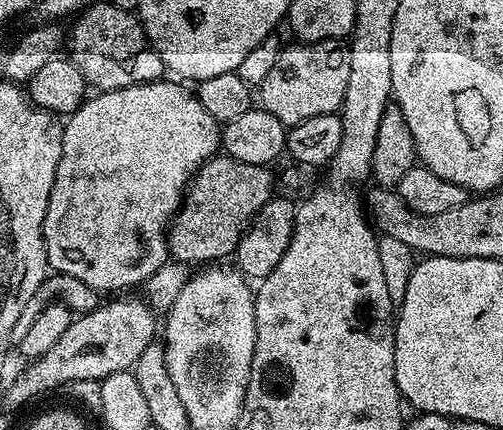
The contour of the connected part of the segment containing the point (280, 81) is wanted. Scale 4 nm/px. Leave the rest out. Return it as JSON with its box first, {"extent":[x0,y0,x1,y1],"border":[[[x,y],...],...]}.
{"extent":[259,39,351,129],"border":[[[328,39],[318,43],[297,41],[294,44],[294,47],[286,46],[282,49],[279,61],[275,61],[271,73],[267,73],[259,88],[260,106],[267,113],[271,113],[271,117],[279,117],[286,129],[299,125],[299,121],[308,121],[311,117],[323,117],[340,112],[341,102],[347,93],[347,80],[351,78],[351,53],[348,42]]]}

